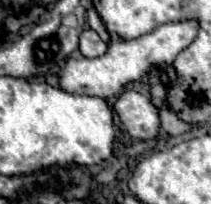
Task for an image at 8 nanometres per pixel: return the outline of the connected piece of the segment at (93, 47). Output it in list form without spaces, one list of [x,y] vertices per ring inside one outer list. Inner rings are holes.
[[[86,29],[80,35],[80,53],[84,57],[100,57],[108,51],[108,45],[98,37],[98,33],[94,29]]]

